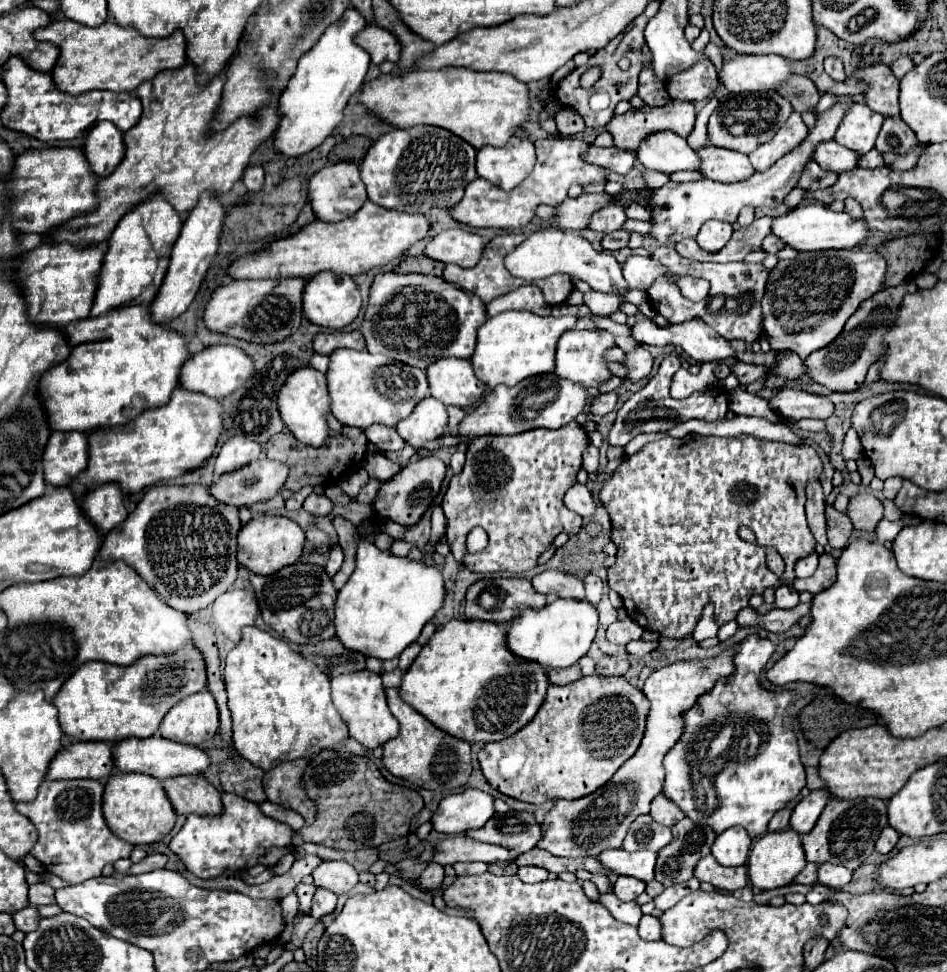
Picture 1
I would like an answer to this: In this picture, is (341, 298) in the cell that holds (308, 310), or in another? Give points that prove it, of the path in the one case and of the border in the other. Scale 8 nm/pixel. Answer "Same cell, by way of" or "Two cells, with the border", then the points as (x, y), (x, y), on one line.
Same cell, by way of (324, 317)

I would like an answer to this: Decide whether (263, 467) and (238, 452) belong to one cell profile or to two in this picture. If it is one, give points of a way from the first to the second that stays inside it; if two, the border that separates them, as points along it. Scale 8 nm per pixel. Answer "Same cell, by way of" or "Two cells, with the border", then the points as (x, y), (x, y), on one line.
Two cells, with the border (215, 477), (221, 477), (227, 472), (237, 471), (237, 468), (245, 467), (245, 464), (249, 464), (249, 462), (257, 460), (257, 458), (264, 455)

